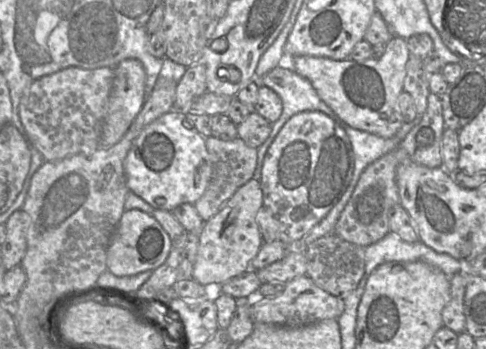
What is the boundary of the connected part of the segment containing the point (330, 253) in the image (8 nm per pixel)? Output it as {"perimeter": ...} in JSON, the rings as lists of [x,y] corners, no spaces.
{"perimeter":[[[331,233],[304,245],[308,275],[320,288],[345,299],[358,286],[365,272],[365,247]]]}

